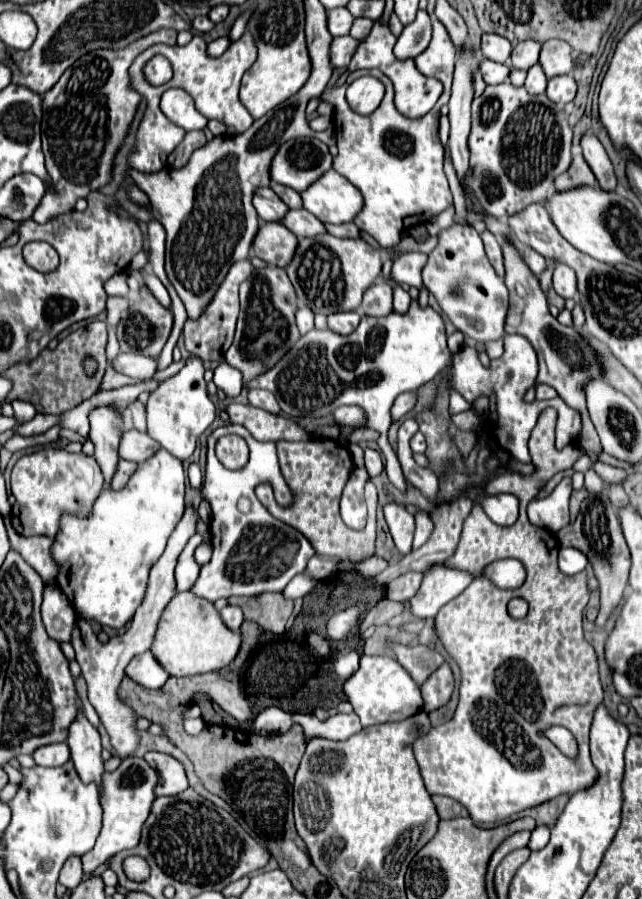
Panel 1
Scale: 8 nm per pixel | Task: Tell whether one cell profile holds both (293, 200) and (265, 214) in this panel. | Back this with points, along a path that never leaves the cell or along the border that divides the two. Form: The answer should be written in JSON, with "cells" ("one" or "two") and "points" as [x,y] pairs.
{"cells":"two","points":[[270,187],[280,197],[280,200],[282,200],[282,202],[284,202],[284,204],[286,204],[286,206],[289,209]]}

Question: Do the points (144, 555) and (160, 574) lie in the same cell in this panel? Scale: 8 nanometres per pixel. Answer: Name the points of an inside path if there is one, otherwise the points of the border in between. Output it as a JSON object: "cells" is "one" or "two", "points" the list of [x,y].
{"cells":"two","points":[[121,631],[128,626],[140,604],[142,604],[147,590],[150,570],[164,553],[168,538],[170,538],[178,522],[182,519],[186,507]]}

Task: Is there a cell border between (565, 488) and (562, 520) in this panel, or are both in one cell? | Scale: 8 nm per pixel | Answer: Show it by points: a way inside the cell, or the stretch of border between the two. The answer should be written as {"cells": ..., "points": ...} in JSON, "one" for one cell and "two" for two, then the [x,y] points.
{"cells":"one","points":[[556,505]]}

